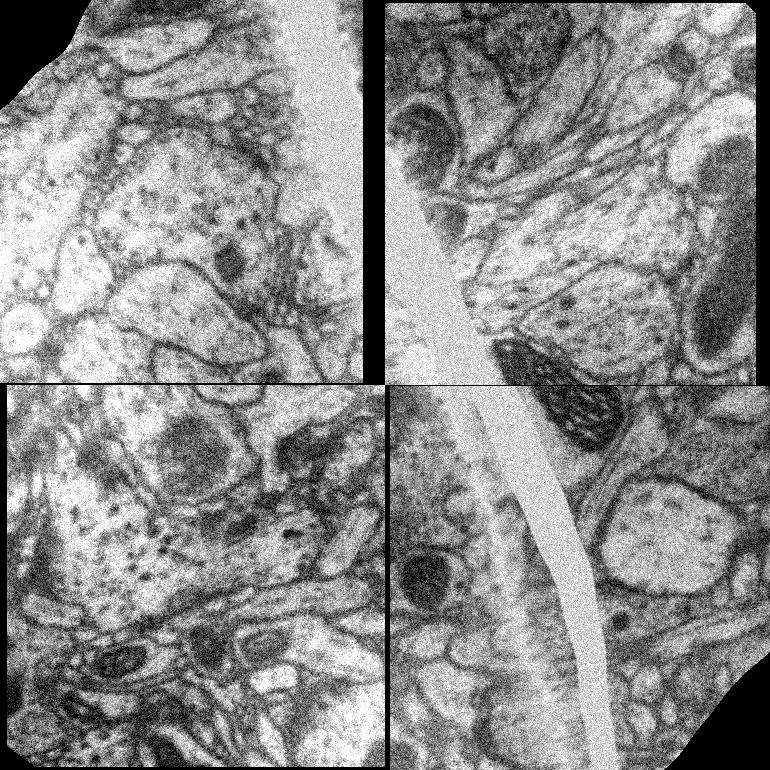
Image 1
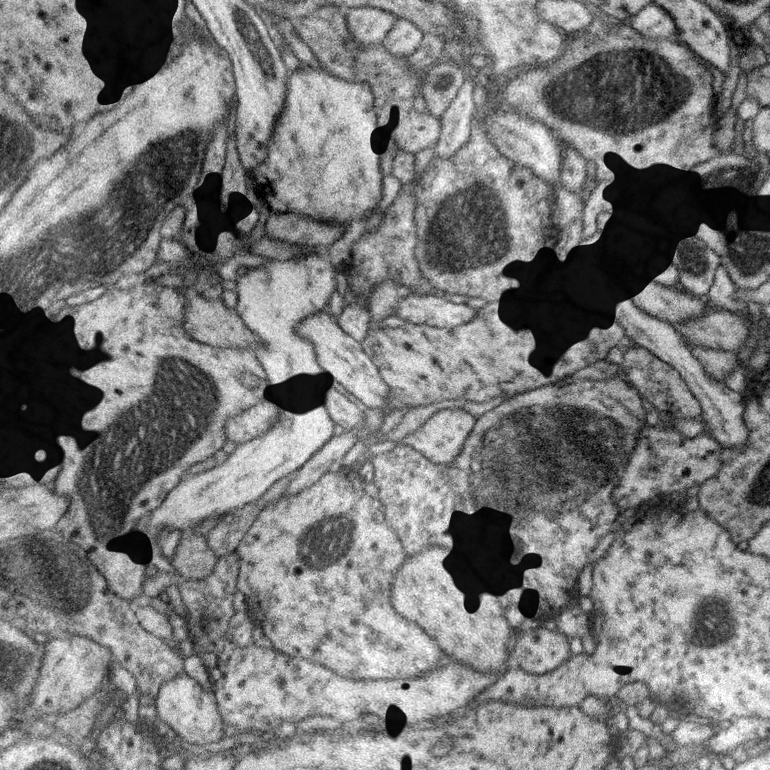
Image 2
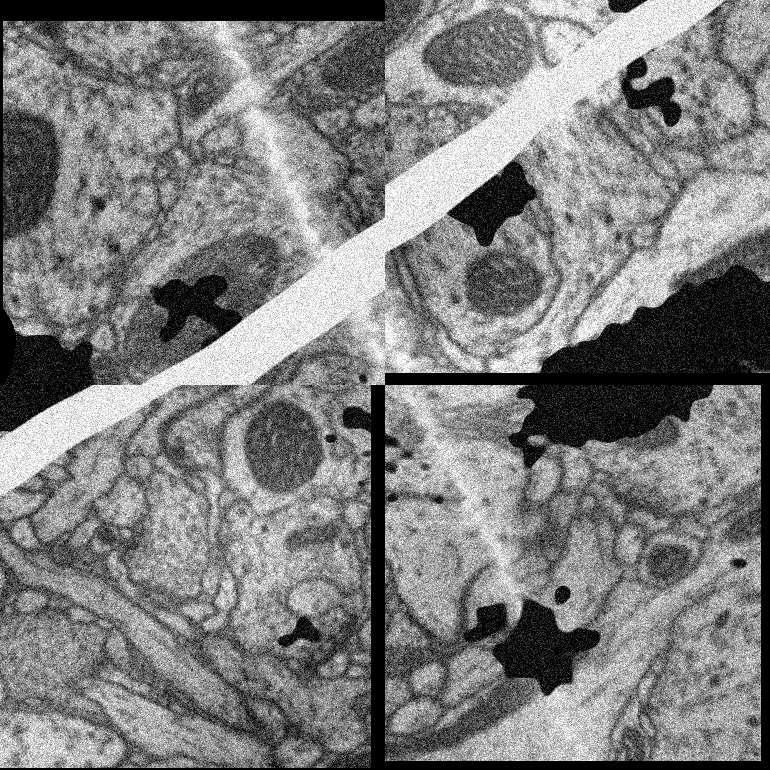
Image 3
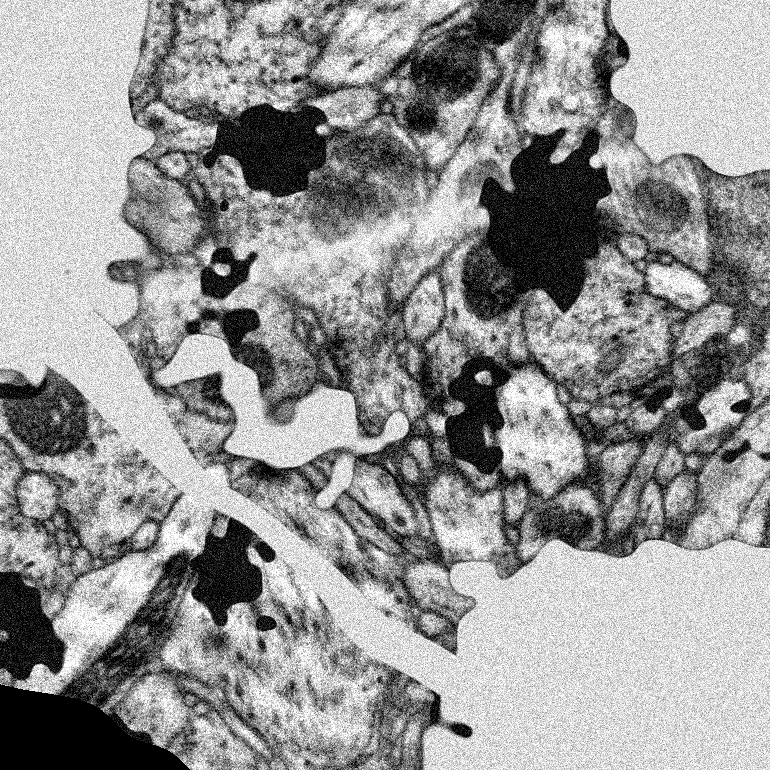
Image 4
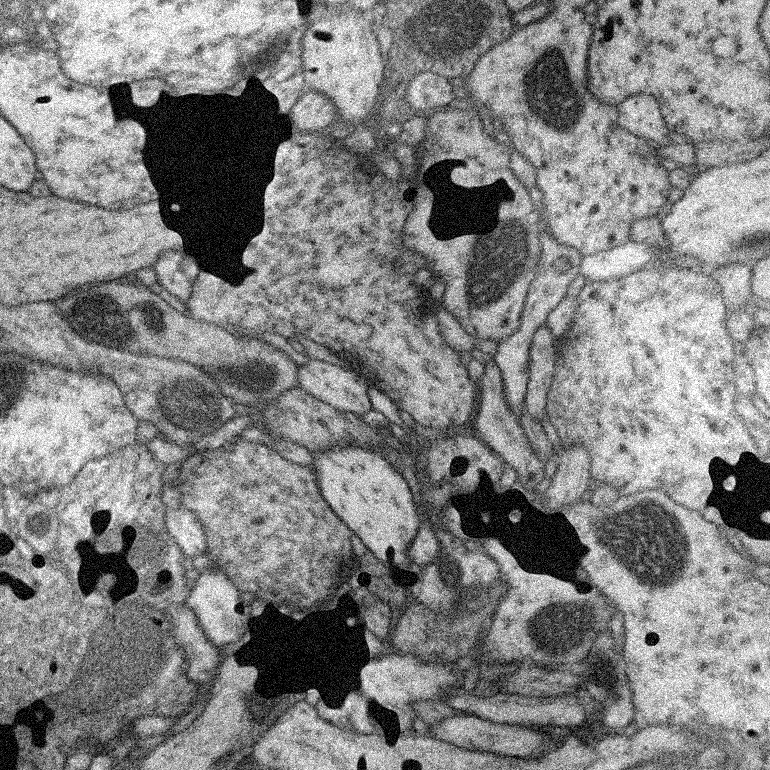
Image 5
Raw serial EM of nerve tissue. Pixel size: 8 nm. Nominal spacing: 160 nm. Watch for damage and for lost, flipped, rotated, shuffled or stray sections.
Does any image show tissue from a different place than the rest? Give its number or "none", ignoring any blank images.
none

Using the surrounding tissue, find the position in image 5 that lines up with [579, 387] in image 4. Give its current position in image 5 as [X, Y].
[344, 552]

